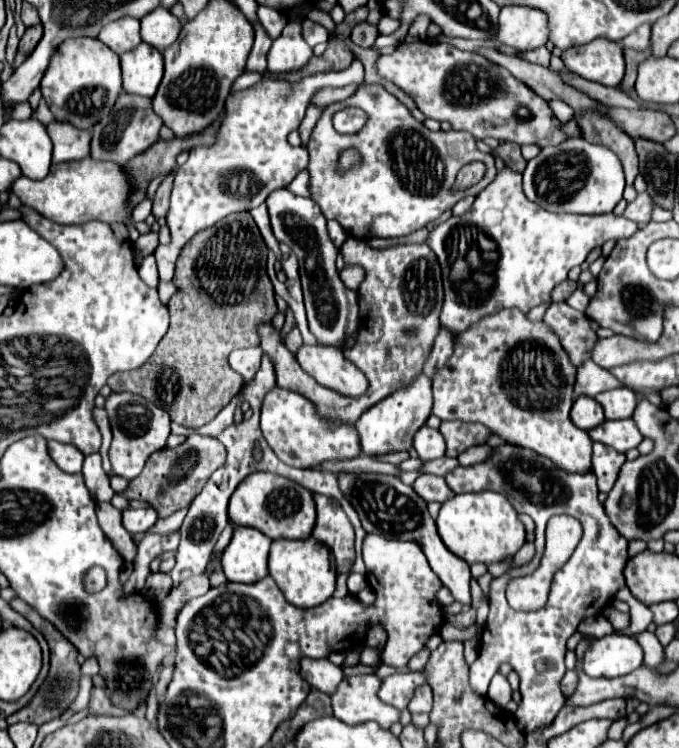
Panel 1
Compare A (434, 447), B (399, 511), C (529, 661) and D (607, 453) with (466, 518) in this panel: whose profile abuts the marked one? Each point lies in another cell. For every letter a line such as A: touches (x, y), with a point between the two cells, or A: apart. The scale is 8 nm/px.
A: apart
B: touches (447, 547)
C: touches (495, 491)
D: apart

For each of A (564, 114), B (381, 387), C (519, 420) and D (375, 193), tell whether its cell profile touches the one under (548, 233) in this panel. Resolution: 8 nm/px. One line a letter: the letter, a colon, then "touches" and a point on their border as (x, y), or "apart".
A: apart
B: touches (442, 282)
C: touches (489, 316)
D: touches (487, 186)

